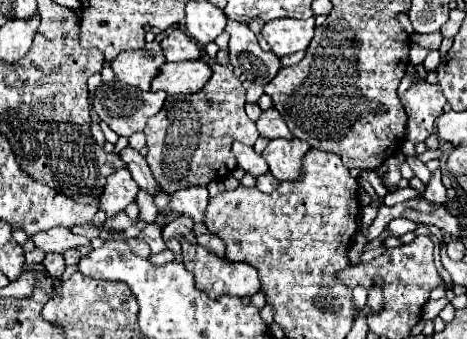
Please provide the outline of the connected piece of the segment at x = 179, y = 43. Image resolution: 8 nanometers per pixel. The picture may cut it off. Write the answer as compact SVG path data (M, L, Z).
M173 30L167 38L161 40L167 62L185 62L201 58L201 46L195 44L183 30Z

